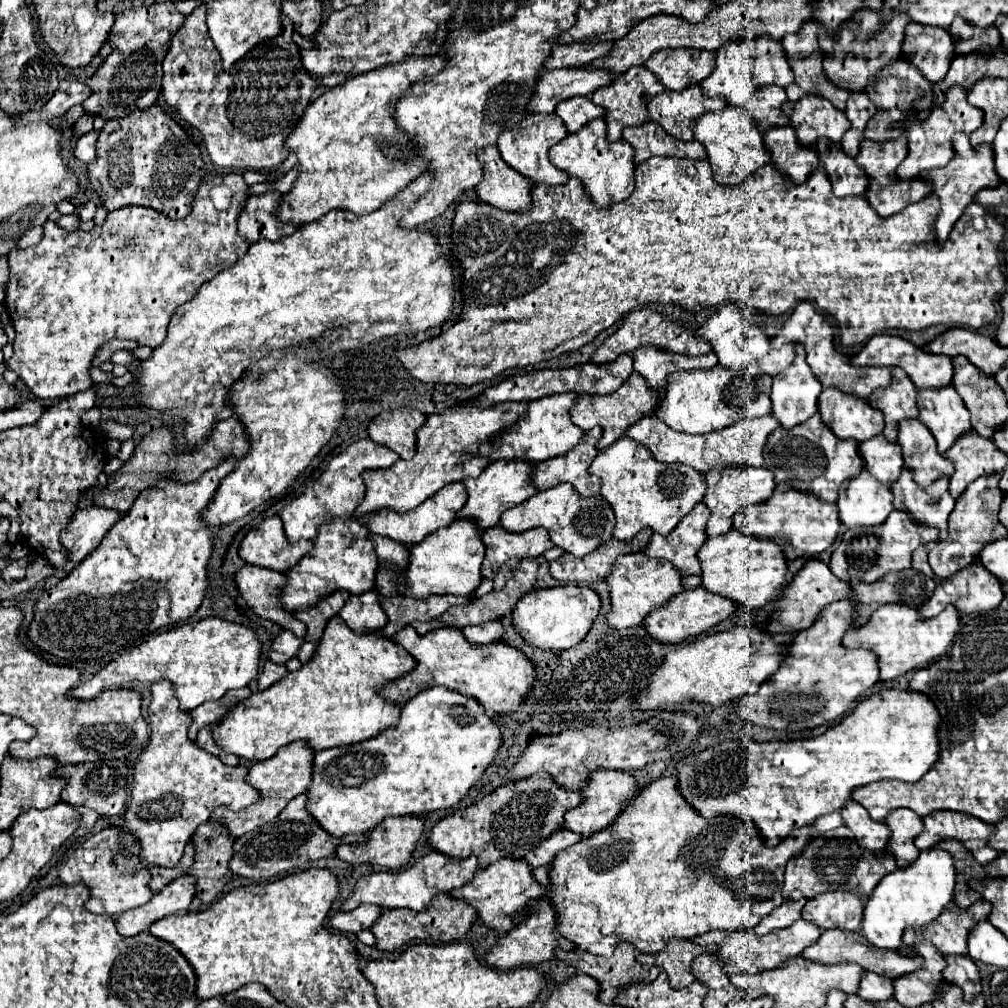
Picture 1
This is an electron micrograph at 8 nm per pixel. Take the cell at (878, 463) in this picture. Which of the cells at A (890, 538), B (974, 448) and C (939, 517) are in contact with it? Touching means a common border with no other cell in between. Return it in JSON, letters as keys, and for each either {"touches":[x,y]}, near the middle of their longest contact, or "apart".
{"A":"apart","B":"apart","C":{"touches":[897,478]}}

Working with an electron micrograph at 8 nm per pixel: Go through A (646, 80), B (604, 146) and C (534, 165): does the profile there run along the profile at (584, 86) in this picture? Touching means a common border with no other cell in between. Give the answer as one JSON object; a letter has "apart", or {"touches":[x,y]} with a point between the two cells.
{"A":{"touches":[604,86]},"B":"apart","C":{"touches":[542,112]}}

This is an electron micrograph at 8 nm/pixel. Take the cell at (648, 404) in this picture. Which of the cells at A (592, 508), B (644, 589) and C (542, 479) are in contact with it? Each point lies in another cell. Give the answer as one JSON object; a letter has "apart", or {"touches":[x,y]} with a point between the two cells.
{"A":"apart","B":"apart","C":{"touches":[600,437]}}

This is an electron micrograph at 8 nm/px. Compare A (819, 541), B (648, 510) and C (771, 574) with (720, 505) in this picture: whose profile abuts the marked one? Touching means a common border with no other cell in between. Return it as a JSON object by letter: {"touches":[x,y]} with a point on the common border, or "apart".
{"A":{"touches":[751,505]},"B":{"touches":[706,487]},"C":{"touches":[720,534]}}

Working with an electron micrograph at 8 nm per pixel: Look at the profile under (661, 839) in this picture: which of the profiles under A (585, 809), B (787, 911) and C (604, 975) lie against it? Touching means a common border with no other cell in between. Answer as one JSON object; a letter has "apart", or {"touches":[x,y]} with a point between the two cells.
{"A":{"touches":[617,818]},"B":{"touches":[768,913]},"C":{"touches":[613,950]}}

